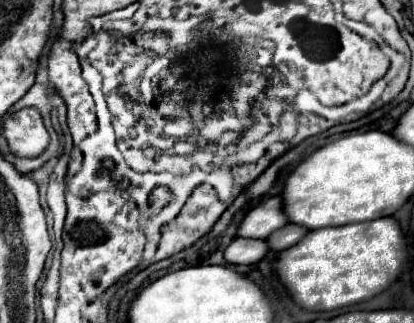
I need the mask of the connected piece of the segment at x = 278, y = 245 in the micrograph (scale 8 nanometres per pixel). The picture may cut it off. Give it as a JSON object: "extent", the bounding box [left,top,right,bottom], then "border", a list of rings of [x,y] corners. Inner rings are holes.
{"extent":[267,223,309,251],"border":[[[289,223],[289,227],[283,227],[281,231],[275,231],[275,235],[267,239],[267,243],[271,243],[273,251],[285,251],[285,249],[297,245],[307,233],[309,233],[309,229],[305,229],[301,225],[295,225],[295,223]]]}

